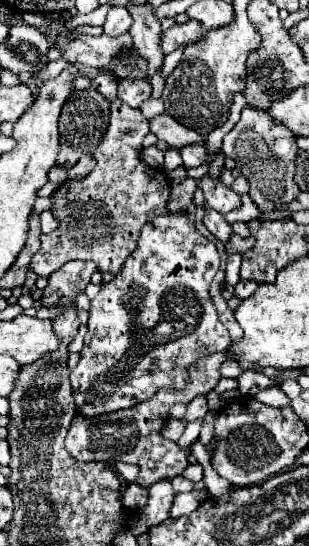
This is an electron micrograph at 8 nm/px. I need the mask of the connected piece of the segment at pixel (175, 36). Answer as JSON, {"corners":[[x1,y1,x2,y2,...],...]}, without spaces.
{"corners":[[188,20,184,24,174,24,172,28,164,30,162,38,160,38,160,46,162,46,164,54,170,54,178,46,192,44,200,38,202,38,202,26,196,20]]}

